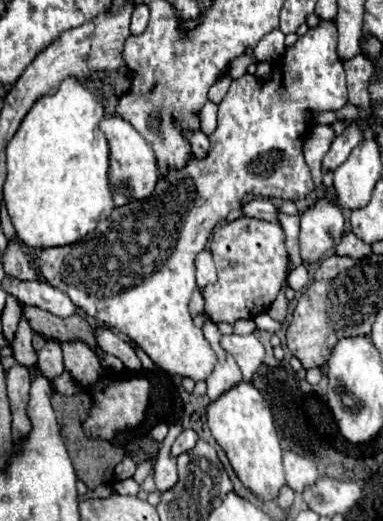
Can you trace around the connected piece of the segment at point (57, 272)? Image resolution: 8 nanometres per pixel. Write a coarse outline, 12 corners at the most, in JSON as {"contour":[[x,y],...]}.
{"contour":[[336,22],[232,80],[204,160],[40,276],[206,380],[196,254],[246,194],[314,190],[306,116],[346,104]]}

